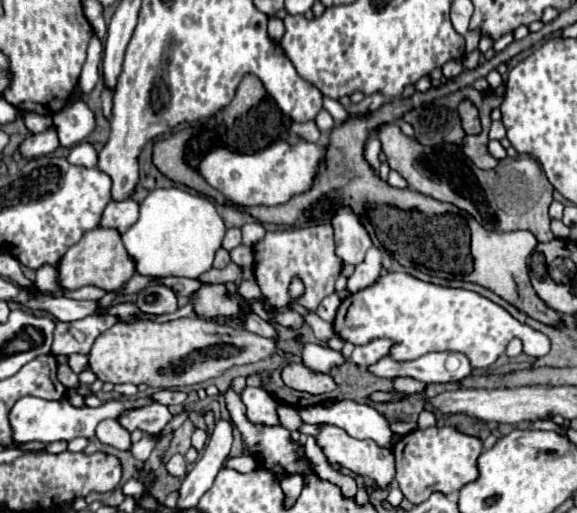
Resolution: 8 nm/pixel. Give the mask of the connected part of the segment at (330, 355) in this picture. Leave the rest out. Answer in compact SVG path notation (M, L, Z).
M303 344L301 360L305 368L317 374L331 374L333 368L347 362L347 358L341 352L329 346L321 346L321 344Z

